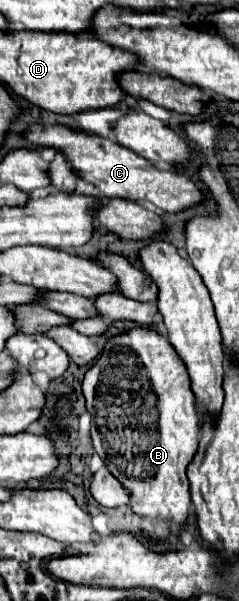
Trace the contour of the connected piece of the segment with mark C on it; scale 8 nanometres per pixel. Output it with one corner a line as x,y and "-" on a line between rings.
32,125
32,129
26,133
26,139
30,143
46,145
46,147
62,151
66,155
68,163
80,173
80,177
84,181
90,181
92,185
96,185
104,197
128,199
128,201
150,201
152,205
160,207
166,213
180,213
180,211
200,205
204,201
202,191
198,189
198,185
192,179
172,173
172,171
156,169
144,157
138,157
136,153
128,151
126,147
122,147
110,139
104,139
100,135
72,131
62,125
54,125
54,127

